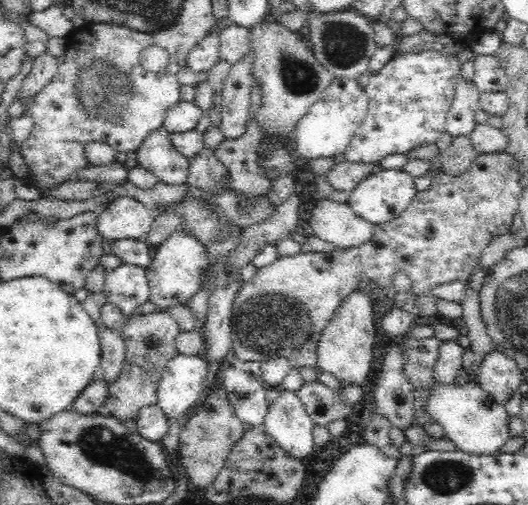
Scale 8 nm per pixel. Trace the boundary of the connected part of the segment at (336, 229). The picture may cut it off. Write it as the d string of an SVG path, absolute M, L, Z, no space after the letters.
M317 197L311 210L311 231L335 247L355 247L371 237L372 223L359 218L347 203Z

